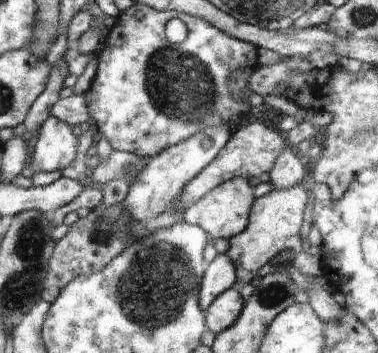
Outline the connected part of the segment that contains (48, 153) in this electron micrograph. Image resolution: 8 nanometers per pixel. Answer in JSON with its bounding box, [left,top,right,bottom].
[32,116,78,171]

